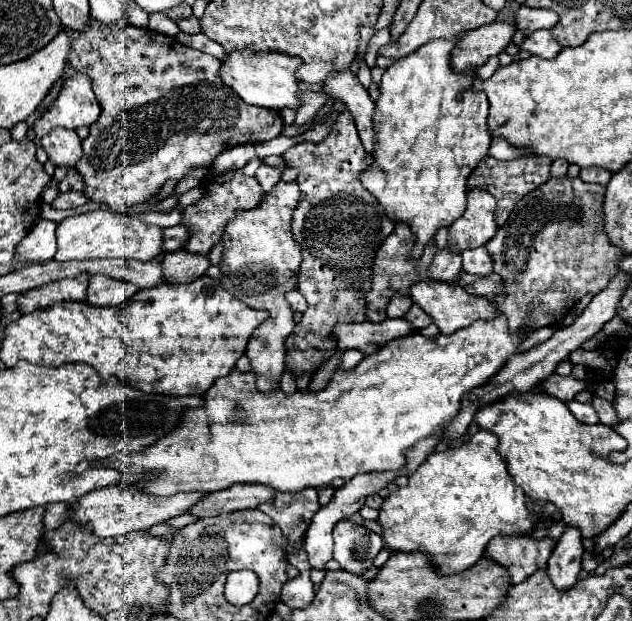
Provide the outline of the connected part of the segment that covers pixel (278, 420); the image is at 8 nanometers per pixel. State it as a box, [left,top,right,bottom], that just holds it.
[100,309,532,495]

